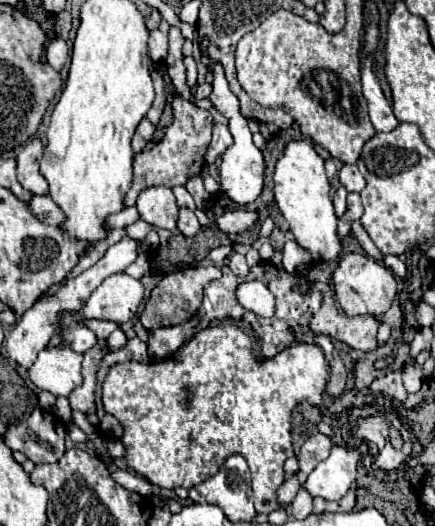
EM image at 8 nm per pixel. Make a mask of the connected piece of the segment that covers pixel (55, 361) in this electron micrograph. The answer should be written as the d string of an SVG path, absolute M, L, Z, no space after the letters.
M54 348L42 350L28 374L40 390L48 390L54 396L68 396L74 388L82 384L80 366L82 354L70 348Z

